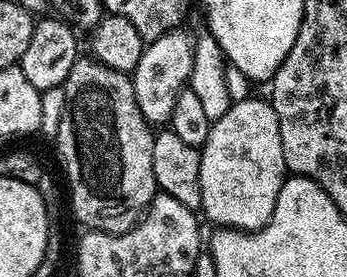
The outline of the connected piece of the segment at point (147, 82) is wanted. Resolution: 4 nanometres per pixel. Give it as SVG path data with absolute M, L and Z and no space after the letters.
M184 29L167 31L145 46L138 65L130 73L138 109L149 125L164 125L174 112L175 99L191 77L193 40Z

